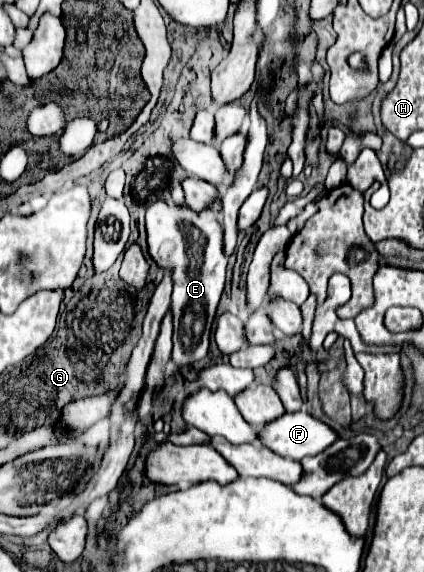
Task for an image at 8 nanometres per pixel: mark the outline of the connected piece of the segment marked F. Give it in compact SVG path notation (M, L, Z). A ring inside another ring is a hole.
M285 413L259 431L261 443L281 457L301 461L331 447L339 435L309 413Z

